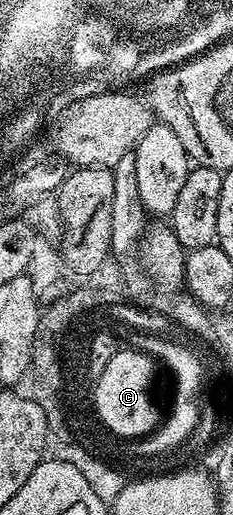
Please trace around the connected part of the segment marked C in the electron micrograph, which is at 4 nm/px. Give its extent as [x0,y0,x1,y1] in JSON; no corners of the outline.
[98,347,160,431]

